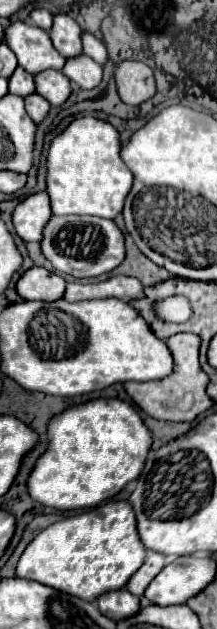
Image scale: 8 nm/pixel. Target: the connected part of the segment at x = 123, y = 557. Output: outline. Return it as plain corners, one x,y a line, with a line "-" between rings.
110,500
106,504
88,508
76,516
68,516
44,528
22,552
18,560
16,576
44,582
46,586
52,586
56,590
64,590
66,594
74,594
78,598
86,598
88,602
94,602
104,592
124,588
126,580
142,566
144,558
146,558
146,548
138,538
134,508
130,506
128,500

